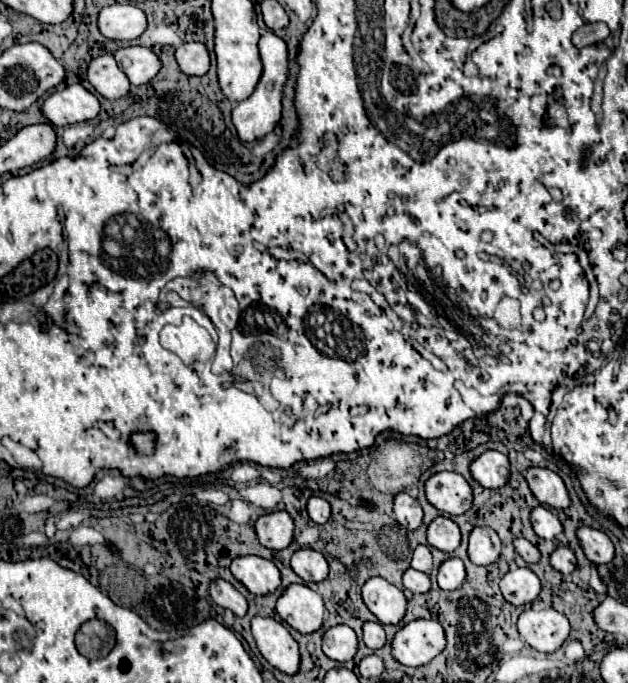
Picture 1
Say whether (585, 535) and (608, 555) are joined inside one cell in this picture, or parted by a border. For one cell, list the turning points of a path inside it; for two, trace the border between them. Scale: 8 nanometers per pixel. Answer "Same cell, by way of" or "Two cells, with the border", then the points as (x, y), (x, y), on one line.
Same cell, by way of (596, 545)

